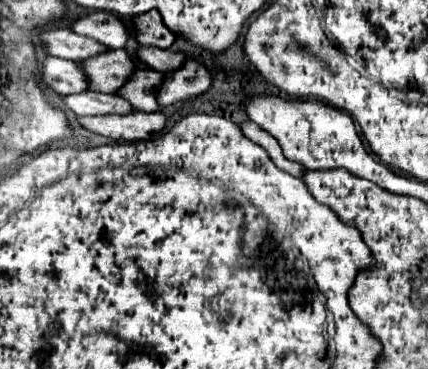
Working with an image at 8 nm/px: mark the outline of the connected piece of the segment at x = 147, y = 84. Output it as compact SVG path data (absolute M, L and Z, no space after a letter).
M135 70L133 78L123 86L117 94L127 98L137 110L141 112L157 112L159 102L157 102L157 88L163 82L163 72L157 70Z

